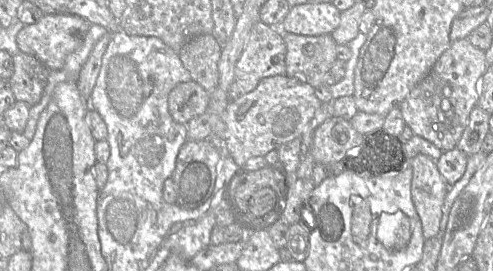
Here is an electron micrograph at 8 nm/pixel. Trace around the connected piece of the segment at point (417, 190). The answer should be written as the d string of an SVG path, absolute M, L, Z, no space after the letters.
M418 154L410 160L413 170L411 197L422 224L426 240L439 232L442 207L449 185L441 176L436 161Z

